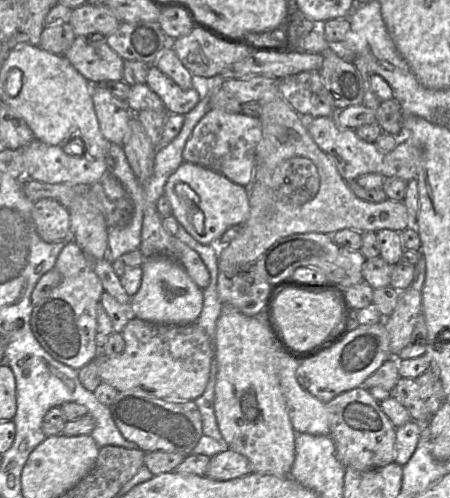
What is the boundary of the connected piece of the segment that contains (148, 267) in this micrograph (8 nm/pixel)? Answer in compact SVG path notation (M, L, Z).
M165 256L145 259L142 268L141 286L130 300L129 311L132 317L165 325L195 323L203 308L204 290L195 284L186 270L178 262Z

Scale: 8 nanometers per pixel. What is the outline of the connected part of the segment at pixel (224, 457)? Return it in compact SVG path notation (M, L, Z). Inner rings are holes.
M228 449L210 458L205 476L227 481L252 473L250 461L244 455Z

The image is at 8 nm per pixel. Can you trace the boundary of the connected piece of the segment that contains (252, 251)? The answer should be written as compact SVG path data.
M282 97L261 104L259 119L262 138L256 148L254 173L247 189L250 217L243 224L242 233L229 244L219 247L219 262L233 265L251 265L281 238L302 233L333 234L342 229L358 232L390 229L401 232L413 225L404 201L386 199L372 203L358 198L348 182L339 174L333 159L314 142L307 129L307 120L301 117Z

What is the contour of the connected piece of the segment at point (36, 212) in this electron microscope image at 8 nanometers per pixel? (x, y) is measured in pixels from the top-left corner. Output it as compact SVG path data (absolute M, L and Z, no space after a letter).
M50 198L35 201L32 218L37 233L45 242L73 241L69 212L58 201Z

